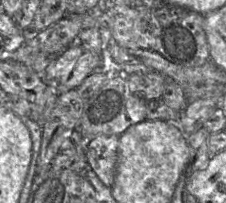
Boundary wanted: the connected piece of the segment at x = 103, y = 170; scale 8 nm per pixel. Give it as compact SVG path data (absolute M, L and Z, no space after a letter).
M97 135L88 141L88 167L107 187L112 187L117 165L118 135Z

